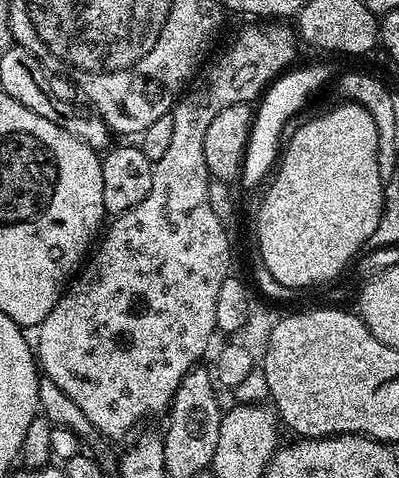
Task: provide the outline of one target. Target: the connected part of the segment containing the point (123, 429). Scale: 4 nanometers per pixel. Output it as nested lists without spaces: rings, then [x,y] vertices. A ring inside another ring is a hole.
[[[253,20],[250,22],[253,23],[243,27],[238,32],[237,39],[213,63],[210,61],[193,79],[188,89],[174,102],[171,113],[175,120],[175,132],[166,154],[158,162],[153,163],[151,192],[143,200],[139,200],[139,204],[135,204],[135,208],[116,215],[108,223],[103,237],[96,243],[95,249],[88,261],[84,263],[83,269],[70,281],[65,293],[55,304],[55,308],[51,308],[51,312],[47,312],[47,316],[42,320],[40,326],[36,327],[35,334],[37,334],[38,342],[35,342],[35,358],[44,377],[53,380],[79,406],[80,411],[87,416],[102,439],[121,438],[124,434],[131,433],[144,418],[149,418],[152,414],[164,415],[173,401],[183,376],[200,363],[197,361],[204,356],[205,349],[208,348],[209,341],[212,340],[213,334],[215,335],[217,330],[215,300],[219,300],[219,288],[223,288],[223,280],[231,277],[229,265],[233,262],[233,246],[229,243],[228,232],[225,231],[228,230],[226,223],[221,222],[219,216],[215,216],[215,208],[211,208],[209,199],[211,175],[207,168],[207,160],[203,160],[203,136],[207,132],[208,126],[211,125],[211,120],[215,120],[215,116],[219,116],[219,112],[223,112],[223,108],[231,108],[231,104],[236,102],[260,99],[265,90],[282,75],[283,71],[297,62],[295,60],[297,46],[299,47],[299,35],[292,25],[281,20]]]

